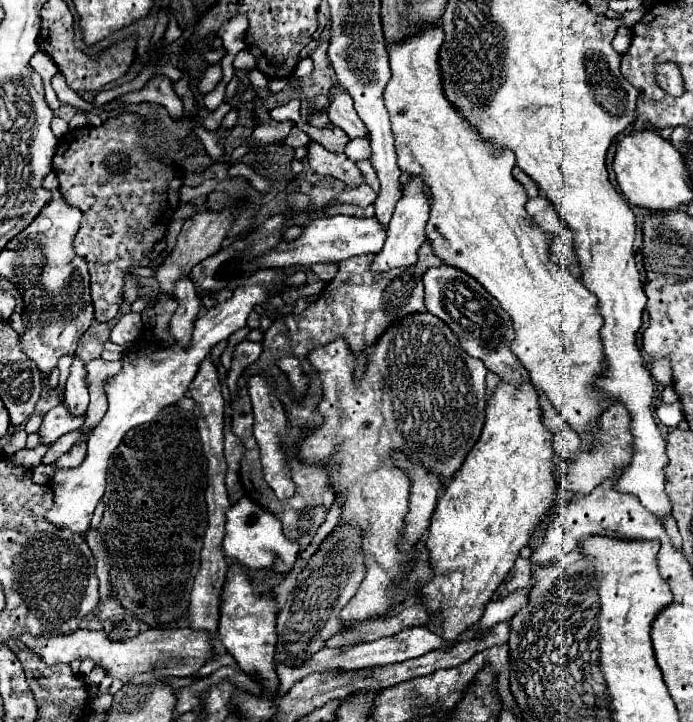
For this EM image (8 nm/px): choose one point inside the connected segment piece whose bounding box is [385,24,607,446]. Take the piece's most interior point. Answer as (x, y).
(478, 222)

